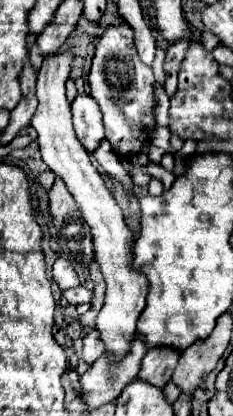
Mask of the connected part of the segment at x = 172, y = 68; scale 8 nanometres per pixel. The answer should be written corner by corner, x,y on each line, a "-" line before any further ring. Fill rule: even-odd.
180,38
176,42
172,42
166,50
166,84
164,84
164,90
166,94
172,98
176,94
176,84
178,84
178,68
180,68
180,62
184,60
188,48
190,48
192,40
190,38

